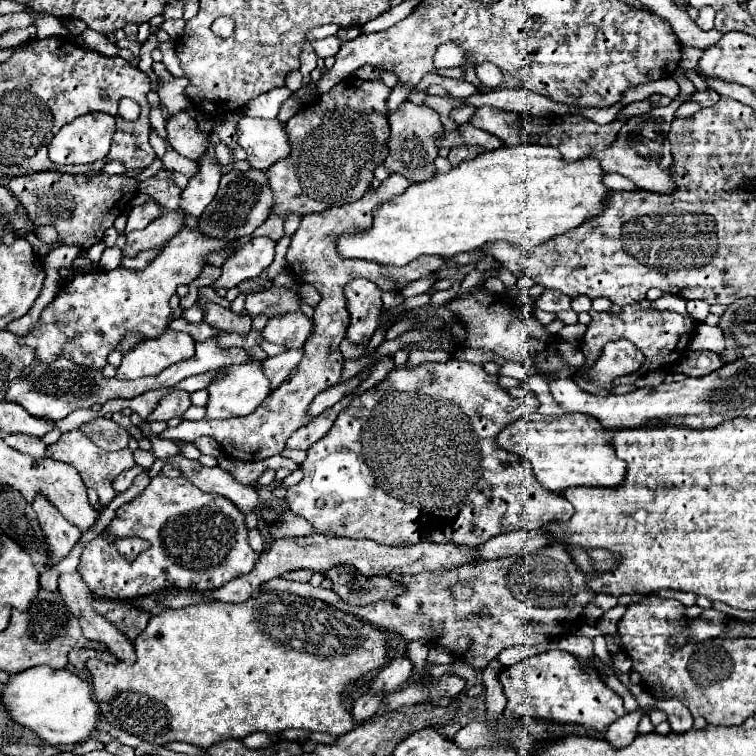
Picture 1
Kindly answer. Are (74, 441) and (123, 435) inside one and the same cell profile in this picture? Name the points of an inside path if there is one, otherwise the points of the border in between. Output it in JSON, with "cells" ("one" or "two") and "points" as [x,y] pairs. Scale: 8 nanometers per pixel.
{"cells":"two","points":[[78,429],[83,434],[86,434],[96,445],[99,445],[101,448],[104,448],[105,450],[119,451],[128,448]]}

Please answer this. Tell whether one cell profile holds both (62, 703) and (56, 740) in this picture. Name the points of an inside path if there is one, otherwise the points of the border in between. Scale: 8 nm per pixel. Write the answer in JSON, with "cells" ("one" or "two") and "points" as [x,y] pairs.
{"cells":"one","points":[[66,735]]}

